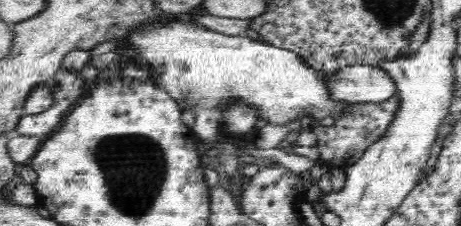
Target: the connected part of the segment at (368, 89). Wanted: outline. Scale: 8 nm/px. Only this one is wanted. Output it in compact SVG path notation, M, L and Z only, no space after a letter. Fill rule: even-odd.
M354 64L324 75L333 101L375 104L398 94L394 80L376 65Z

